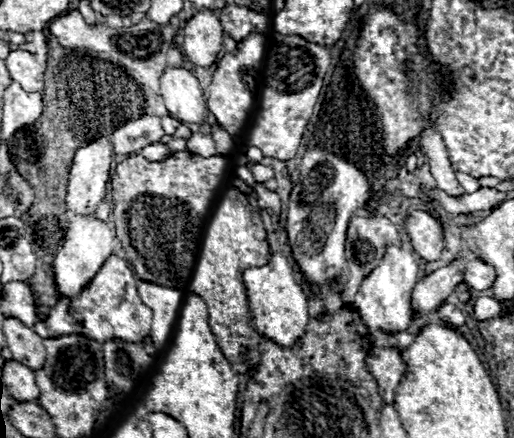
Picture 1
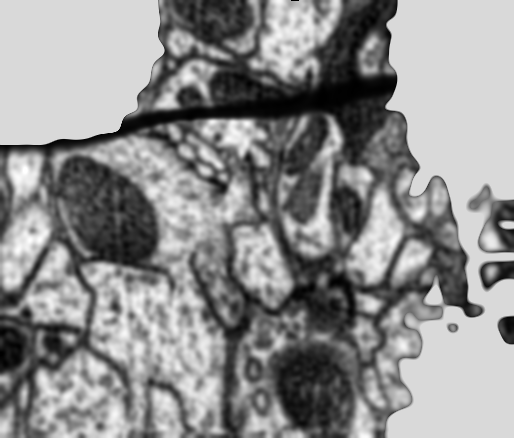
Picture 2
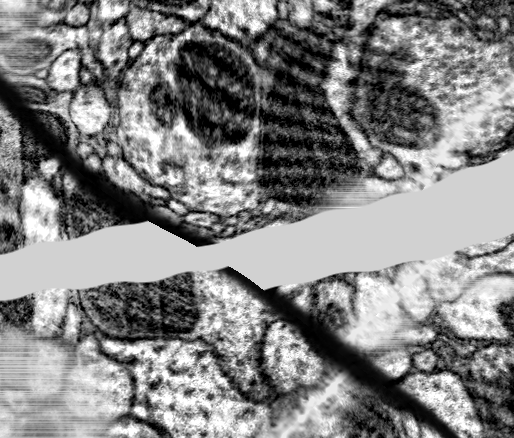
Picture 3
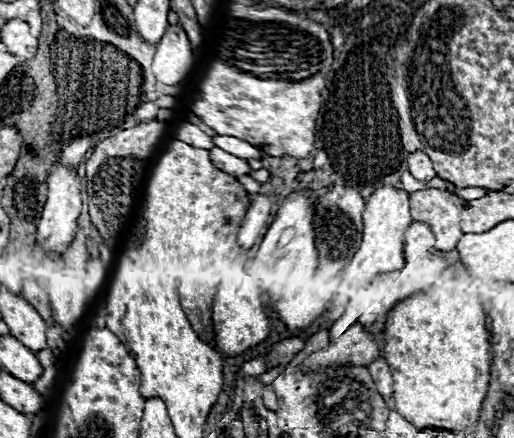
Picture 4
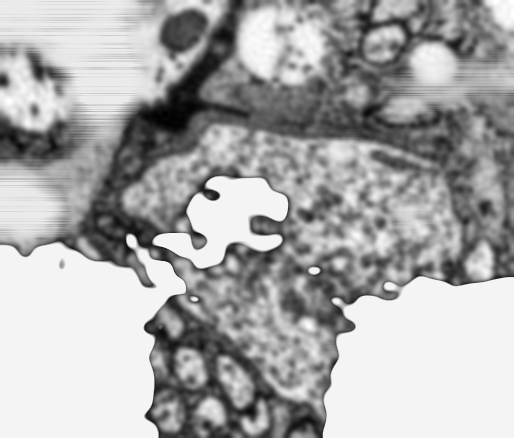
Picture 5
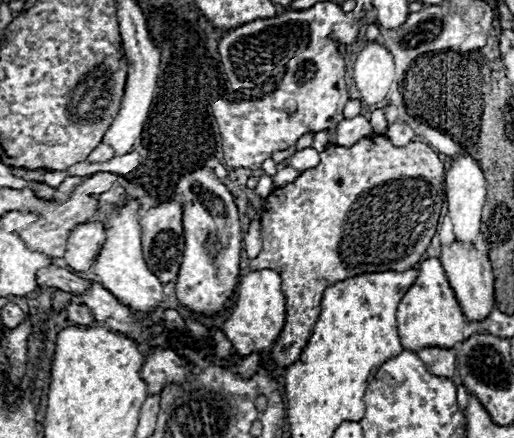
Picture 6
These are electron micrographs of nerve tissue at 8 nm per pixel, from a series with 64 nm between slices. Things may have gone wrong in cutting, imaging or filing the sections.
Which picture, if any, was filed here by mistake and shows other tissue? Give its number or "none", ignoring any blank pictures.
5

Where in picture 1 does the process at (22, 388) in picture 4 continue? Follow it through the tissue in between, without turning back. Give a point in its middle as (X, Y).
(32, 418)

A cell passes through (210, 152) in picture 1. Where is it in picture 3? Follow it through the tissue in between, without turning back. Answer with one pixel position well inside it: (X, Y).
(121, 174)

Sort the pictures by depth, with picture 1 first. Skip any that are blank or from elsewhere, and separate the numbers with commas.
1, 2, 6, 3, 4

